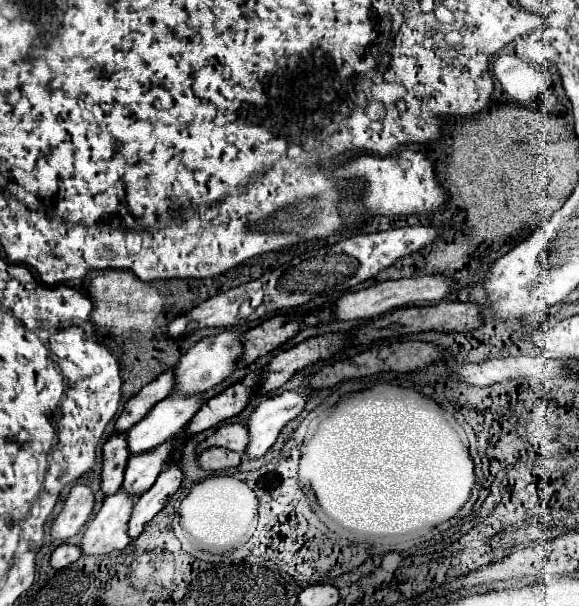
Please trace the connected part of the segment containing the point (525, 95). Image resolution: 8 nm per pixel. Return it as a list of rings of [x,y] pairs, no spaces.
[[[499,55],[493,63],[493,73],[501,87],[517,101],[529,101],[547,89],[545,69],[531,67],[515,55]]]

